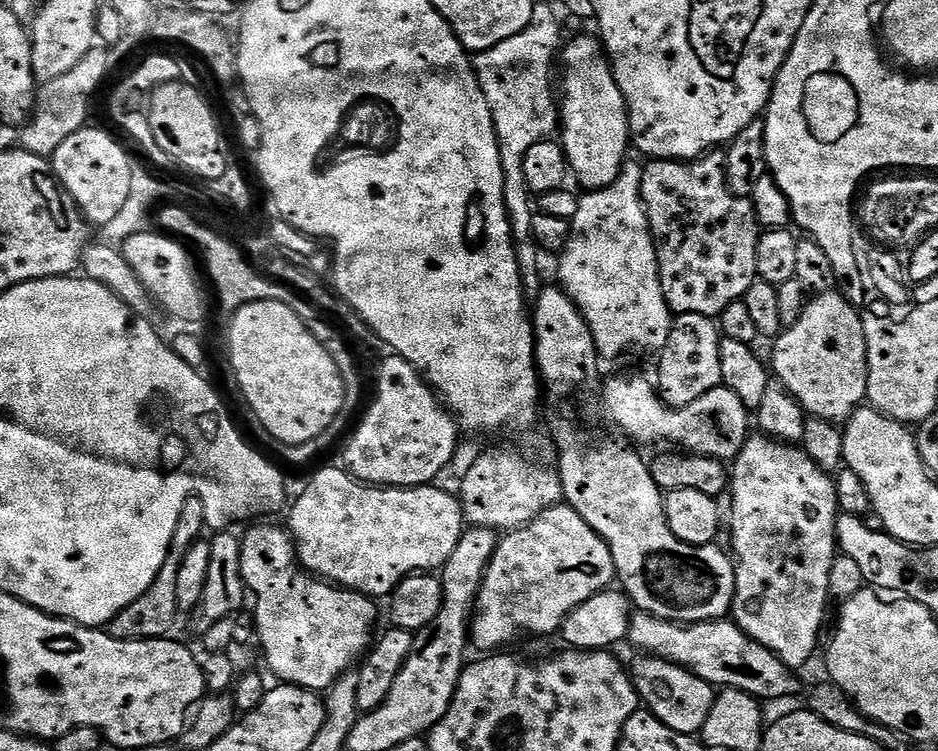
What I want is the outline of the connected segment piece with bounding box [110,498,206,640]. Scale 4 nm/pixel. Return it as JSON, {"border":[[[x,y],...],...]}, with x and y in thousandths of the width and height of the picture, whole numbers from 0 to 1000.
{"border":[[[203,664],[194,674],[194,684],[190,684],[190,700],[186,700],[186,716],[179,730],[179,742],[168,759],[164,775],[156,786],[156,791],[148,794],[134,812],[130,812],[119,826],[117,844],[127,852],[174,852],[182,848],[183,835],[188,831],[188,820],[193,819],[190,807],[190,758],[194,754],[194,743],[198,743],[198,732],[208,719],[214,718],[220,703],[220,683],[215,668],[211,664]]]}

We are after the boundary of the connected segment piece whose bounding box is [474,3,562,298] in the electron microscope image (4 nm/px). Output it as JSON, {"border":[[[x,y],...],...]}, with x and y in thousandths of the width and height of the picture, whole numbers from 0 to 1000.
{"border":[[[572,4],[567,12],[567,23],[561,35],[548,51],[539,51],[539,56],[531,56],[517,69],[506,71],[505,89],[507,103],[512,111],[514,125],[518,125],[518,136],[522,141],[522,152],[527,157],[527,173],[531,184],[531,200],[535,210],[536,226],[536,268],[539,269],[541,288],[545,296],[546,320],[549,322],[549,336],[552,344],[554,369],[558,373],[560,393],[569,397],[576,389],[576,357],[574,344],[576,334],[567,312],[567,290],[569,272],[565,269],[567,258],[560,246],[560,232],[557,228],[557,210],[565,194],[569,194],[576,186],[592,182],[597,164],[597,145],[595,142],[595,123],[588,119],[588,79],[594,79],[595,65],[598,63],[597,32],[588,17],[584,5]]]}

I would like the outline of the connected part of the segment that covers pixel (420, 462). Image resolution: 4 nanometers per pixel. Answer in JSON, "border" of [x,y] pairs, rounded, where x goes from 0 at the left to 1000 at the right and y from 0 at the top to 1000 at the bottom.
{"border":[[[414,471],[401,495],[401,529],[388,555],[383,555],[377,574],[370,582],[366,622],[376,639],[396,644],[402,650],[448,650],[461,644],[469,627],[477,625],[488,590],[488,566],[481,549],[473,542],[455,506],[443,494],[441,486],[424,473]]]}

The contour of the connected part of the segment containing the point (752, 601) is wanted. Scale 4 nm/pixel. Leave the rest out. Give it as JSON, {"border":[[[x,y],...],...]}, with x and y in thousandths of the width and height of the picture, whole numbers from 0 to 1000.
{"border":[[[813,578],[803,579],[793,590],[793,598],[786,605],[778,618],[778,662],[780,660],[780,730],[785,754],[785,790],[780,798],[779,824],[804,855],[817,860],[845,892],[853,888],[870,868],[870,856],[874,852],[874,835],[878,831],[878,814],[885,806],[883,782],[885,780],[885,754],[893,739],[891,722],[891,694],[893,678],[891,674],[891,642],[884,630],[877,628],[871,618],[857,603],[856,595],[837,591],[824,586]]]}

